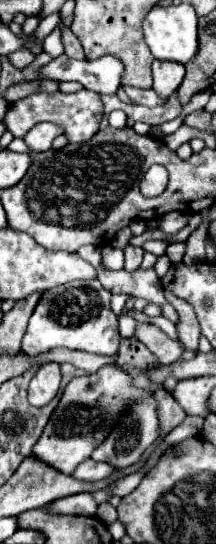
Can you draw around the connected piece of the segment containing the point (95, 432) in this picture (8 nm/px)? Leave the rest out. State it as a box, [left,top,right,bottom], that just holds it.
[34,366,150,474]

